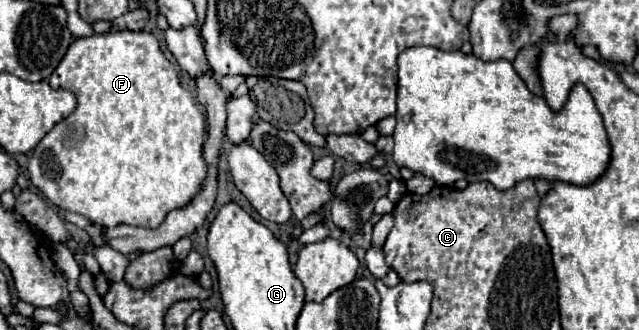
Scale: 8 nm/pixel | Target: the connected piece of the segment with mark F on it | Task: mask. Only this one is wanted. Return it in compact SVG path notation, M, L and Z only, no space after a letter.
M120 32L120 34L92 34L88 38L78 38L68 46L66 56L62 58L62 62L58 64L58 68L52 72L50 76L50 86L52 88L64 88L76 94L78 98L78 108L62 122L58 122L34 148L30 162L28 162L28 174L32 184L54 204L60 206L64 210L82 214L84 218L88 218L90 222L96 222L100 226L118 226L118 224L130 224L130 226L144 226L144 228L156 228L164 222L166 214L186 206L202 188L202 182L206 180L206 160L204 160L204 140L206 140L206 118L204 112L200 110L200 104L196 102L196 98L182 88L178 72L174 68L172 62L168 62L160 50L158 40L148 34L148 32Z

